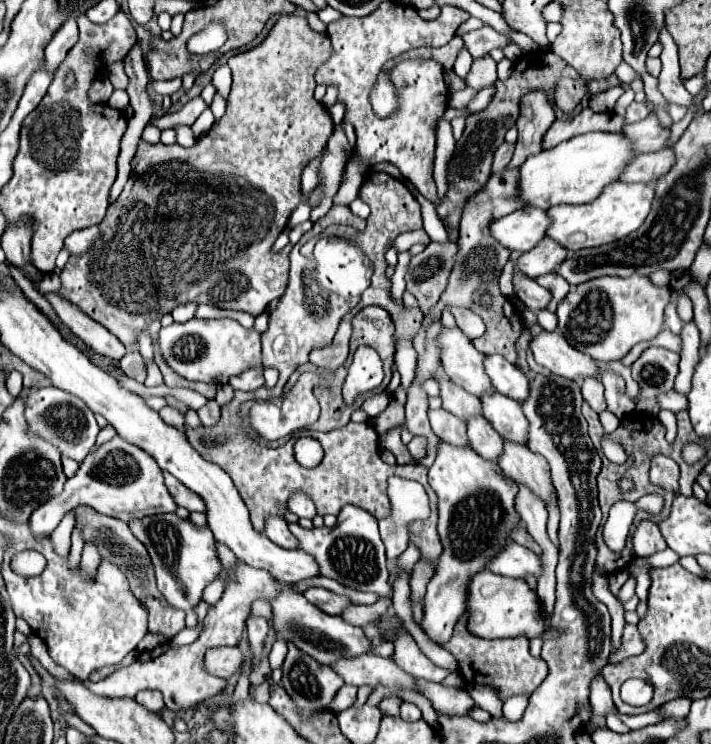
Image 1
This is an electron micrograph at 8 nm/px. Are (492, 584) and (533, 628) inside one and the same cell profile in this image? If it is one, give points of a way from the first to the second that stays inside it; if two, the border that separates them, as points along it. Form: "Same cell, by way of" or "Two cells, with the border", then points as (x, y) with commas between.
Same cell, by way of (502, 592), (527, 618)

